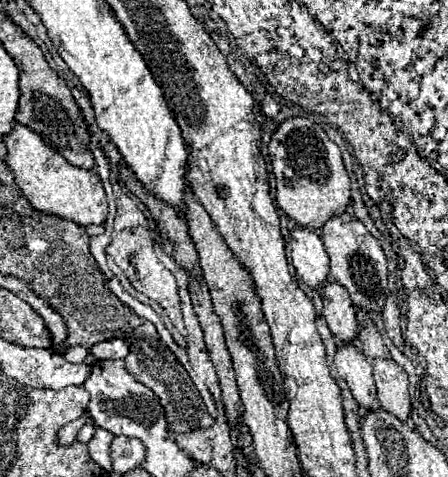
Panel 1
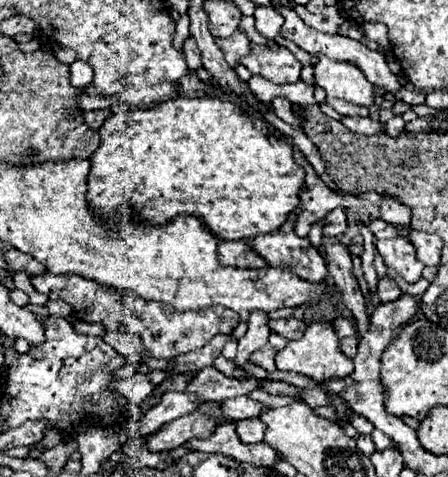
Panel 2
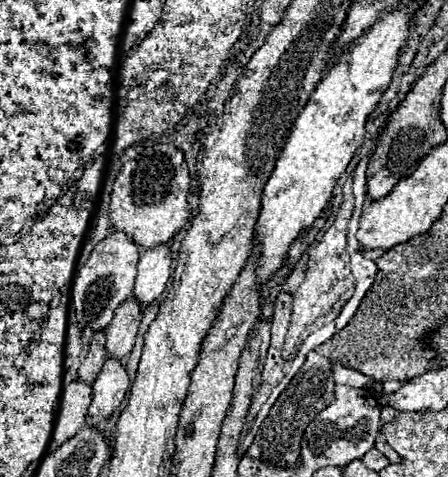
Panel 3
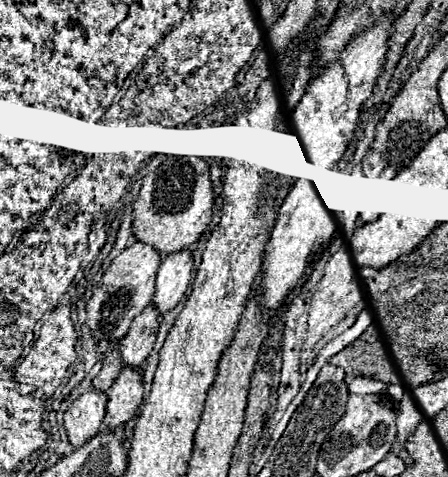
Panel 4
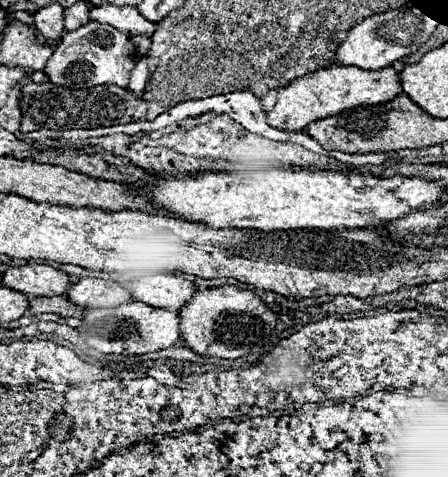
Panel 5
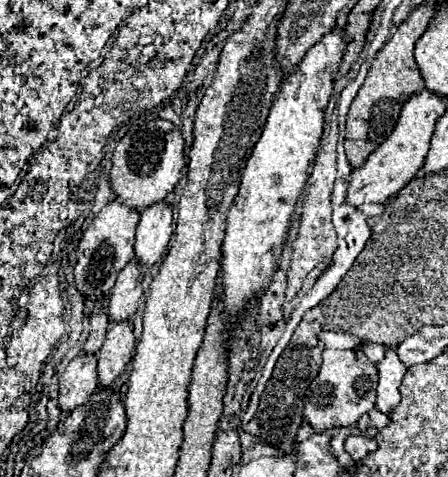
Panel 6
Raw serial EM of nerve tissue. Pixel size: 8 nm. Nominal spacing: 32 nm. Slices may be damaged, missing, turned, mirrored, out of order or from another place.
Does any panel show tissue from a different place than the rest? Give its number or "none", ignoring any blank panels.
2

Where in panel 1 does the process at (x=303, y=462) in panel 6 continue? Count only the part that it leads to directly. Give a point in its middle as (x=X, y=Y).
(x=128, y=455)

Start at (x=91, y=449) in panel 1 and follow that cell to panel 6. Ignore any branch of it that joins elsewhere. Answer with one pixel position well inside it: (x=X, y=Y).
(x=358, y=447)

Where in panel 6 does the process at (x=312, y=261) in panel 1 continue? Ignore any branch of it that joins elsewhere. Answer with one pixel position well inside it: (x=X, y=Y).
(x=155, y=229)

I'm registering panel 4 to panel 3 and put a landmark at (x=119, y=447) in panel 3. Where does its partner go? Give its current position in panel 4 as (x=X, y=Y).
(x=132, y=462)

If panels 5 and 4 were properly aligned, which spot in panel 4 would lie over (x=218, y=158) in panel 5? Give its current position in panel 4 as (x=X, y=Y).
(x=324, y=279)

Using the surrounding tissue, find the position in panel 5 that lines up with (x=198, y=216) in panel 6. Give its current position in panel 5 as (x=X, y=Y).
(x=202, y=255)

